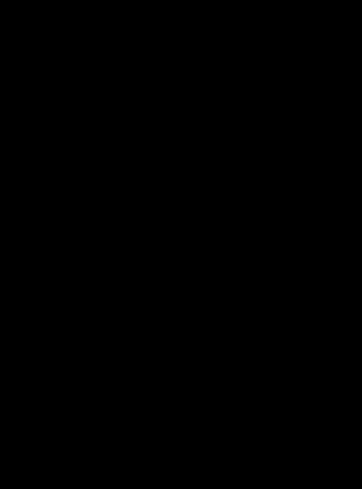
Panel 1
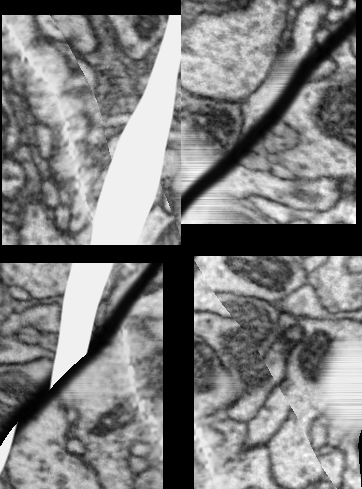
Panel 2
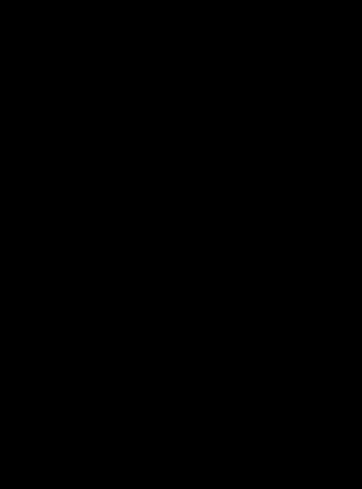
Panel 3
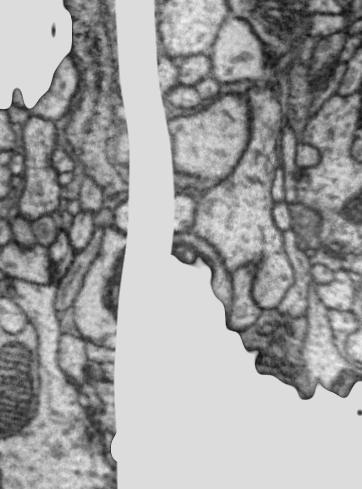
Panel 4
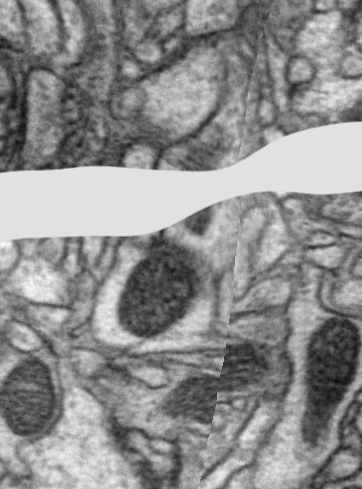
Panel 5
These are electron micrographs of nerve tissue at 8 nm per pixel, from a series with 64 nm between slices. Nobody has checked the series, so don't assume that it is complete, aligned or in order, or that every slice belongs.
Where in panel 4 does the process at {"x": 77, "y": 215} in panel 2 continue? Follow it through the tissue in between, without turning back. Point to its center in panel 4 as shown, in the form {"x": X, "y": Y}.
{"x": 62, "y": 253}

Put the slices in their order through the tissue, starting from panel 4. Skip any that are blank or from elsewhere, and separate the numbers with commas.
4, 5, 2

